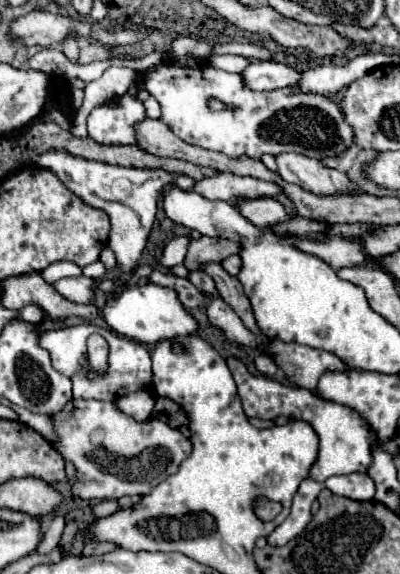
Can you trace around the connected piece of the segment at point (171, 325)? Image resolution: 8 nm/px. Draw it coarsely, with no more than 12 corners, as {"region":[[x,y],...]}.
{"region":[[136,285],[106,301],[124,337],[160,343],[198,323],[176,291]]}

